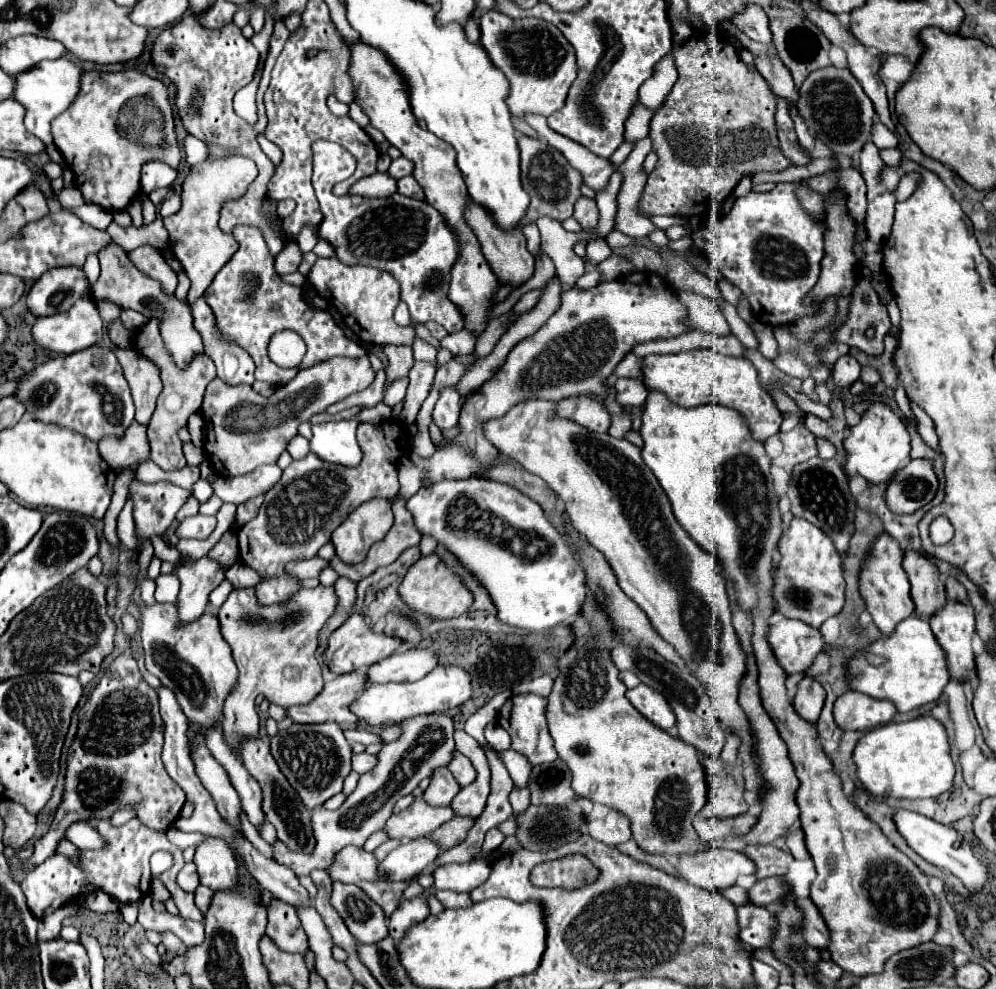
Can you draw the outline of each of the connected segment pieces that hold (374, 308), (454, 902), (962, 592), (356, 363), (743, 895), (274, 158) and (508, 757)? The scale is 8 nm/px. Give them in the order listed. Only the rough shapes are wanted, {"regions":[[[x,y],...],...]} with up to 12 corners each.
{"regions":[[[316,259],[306,275],[364,343],[412,345],[398,281]],[[438,891],[436,897],[446,909],[470,907],[468,893]],[[946,579],[946,595],[966,603],[966,589],[956,579]],[[368,355],[326,359],[262,397],[214,379],[202,403],[222,477],[276,463],[298,425],[364,391]],[[734,885],[724,895],[734,905],[748,903],[748,891]],[[264,135],[258,137],[262,151],[274,167],[280,165],[282,151]],[[502,751],[506,769],[518,789],[528,787],[532,763],[518,751]]]}

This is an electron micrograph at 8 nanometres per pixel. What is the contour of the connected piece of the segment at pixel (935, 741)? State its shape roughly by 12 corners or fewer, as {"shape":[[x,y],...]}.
{"shape":[[888,723],[854,747],[874,797],[922,799],[952,787],[944,725]]}

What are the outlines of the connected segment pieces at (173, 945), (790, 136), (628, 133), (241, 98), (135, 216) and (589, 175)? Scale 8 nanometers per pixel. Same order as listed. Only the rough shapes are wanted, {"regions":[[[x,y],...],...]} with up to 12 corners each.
{"regions":[[[170,931],[162,932],[162,944],[176,956],[188,949]],[[776,97],[782,153],[794,165],[810,157],[798,145],[784,99]],[[640,103],[624,125],[624,141],[648,137],[652,113]],[[260,69],[254,79],[234,97],[234,111],[248,123],[256,123],[256,91]],[[140,199],[128,205],[132,225],[142,227],[142,207]],[[524,115],[538,135],[556,147],[600,193],[614,165],[552,131],[540,115]]]}

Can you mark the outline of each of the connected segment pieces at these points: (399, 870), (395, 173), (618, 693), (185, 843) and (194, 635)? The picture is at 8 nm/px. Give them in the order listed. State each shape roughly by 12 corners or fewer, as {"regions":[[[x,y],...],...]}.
{"regions":[[[428,837],[402,843],[378,863],[392,881],[410,881],[440,849]],[[404,157],[392,161],[388,175],[402,179],[412,173],[412,163]],[[592,595],[548,727],[580,797],[646,853],[710,845],[696,747],[630,705]],[[170,829],[167,837],[182,850],[204,839],[200,833]],[[141,608],[146,671],[188,721],[222,721],[238,669],[216,617]]]}

